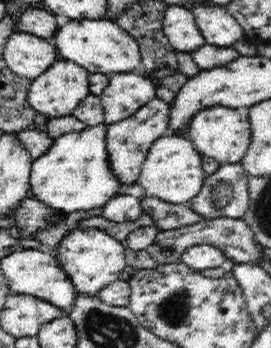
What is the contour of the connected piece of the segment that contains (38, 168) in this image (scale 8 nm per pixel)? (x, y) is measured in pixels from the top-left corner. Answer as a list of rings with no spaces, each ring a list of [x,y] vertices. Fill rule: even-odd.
[[[104,122],[94,127],[86,126],[82,131],[67,133],[53,140],[53,145],[31,165],[30,186],[36,199],[47,203],[50,207],[64,215],[72,211],[88,211],[102,208],[103,205],[118,194],[122,182],[113,172],[109,164],[109,151],[106,145],[107,127]]]

